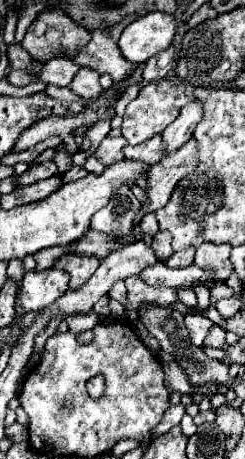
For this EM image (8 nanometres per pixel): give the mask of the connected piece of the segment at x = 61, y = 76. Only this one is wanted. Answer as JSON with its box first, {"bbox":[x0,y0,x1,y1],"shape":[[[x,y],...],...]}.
{"bbox":[42,56,80,86],"shape":[[[54,56],[54,58],[46,60],[46,68],[42,66],[42,72],[46,72],[46,84],[68,86],[70,80],[74,78],[74,74],[78,72],[78,68],[80,66],[76,66],[72,60]]]}

